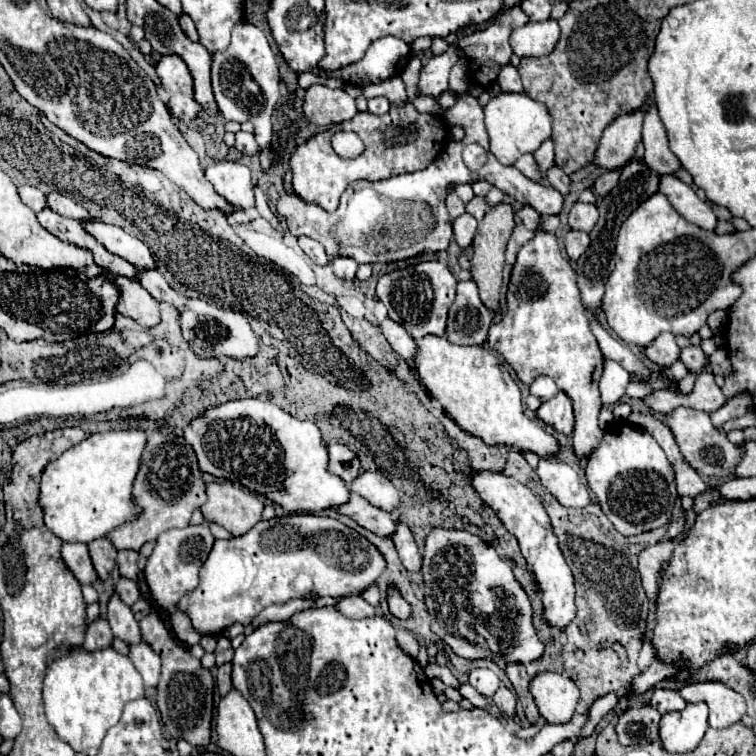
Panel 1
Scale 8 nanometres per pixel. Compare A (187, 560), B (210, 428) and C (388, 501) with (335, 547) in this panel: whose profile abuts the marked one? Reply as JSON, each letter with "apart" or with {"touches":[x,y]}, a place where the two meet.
{"A":{"touches":[198,575]},"B":{"touches":[303,512]},"C":"apart"}

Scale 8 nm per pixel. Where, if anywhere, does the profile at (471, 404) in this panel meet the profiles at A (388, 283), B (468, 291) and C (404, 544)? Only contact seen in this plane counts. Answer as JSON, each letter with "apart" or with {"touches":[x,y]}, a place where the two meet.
{"A":{"touches":[429,334]},"B":{"touches":[463,344]},"C":"apart"}

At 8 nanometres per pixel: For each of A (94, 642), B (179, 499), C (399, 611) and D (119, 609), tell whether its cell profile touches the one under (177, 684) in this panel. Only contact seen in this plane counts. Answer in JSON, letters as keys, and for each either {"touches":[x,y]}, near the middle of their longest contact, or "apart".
{"A":"apart","B":"apart","C":"apart","D":{"touches":[140,632]}}

